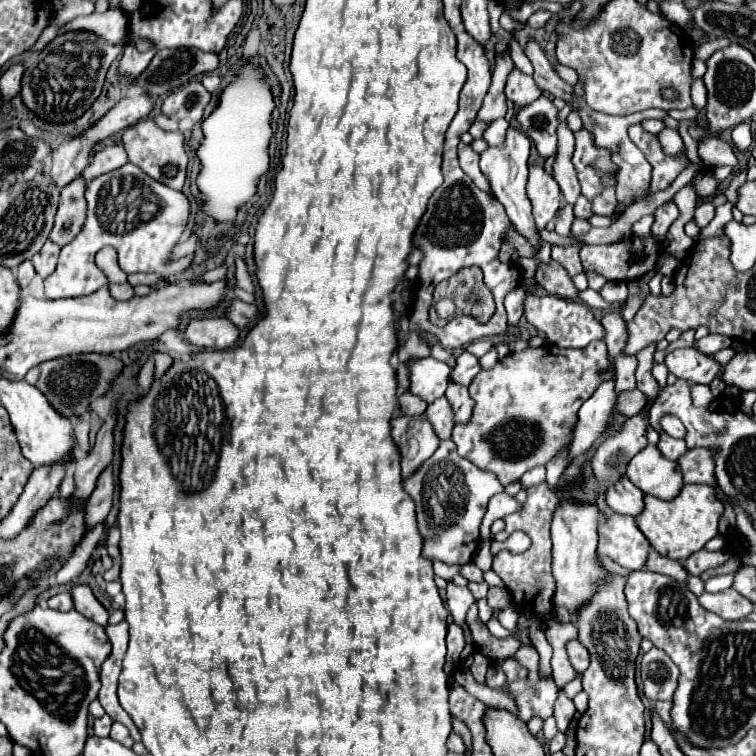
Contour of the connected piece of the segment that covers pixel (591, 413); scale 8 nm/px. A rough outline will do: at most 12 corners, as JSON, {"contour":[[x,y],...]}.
{"contour":[[615,382],[581,406],[569,462],[591,448],[613,416]]}

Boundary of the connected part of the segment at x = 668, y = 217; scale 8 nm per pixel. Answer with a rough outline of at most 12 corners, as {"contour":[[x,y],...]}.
{"contour":[[673,200],[655,212],[651,228],[663,240],[669,226],[677,220],[679,208]]}

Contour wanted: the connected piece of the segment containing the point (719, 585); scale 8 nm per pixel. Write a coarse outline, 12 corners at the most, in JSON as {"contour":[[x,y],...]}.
{"contour":[[731,574],[705,580],[705,590],[719,592],[731,586]]}

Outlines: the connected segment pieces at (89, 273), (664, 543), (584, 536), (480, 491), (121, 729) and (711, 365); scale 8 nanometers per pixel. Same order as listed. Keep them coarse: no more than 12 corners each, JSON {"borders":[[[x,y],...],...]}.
{"borders":[[[127,162],[87,184],[87,222],[45,278],[47,298],[107,285],[127,274],[171,278],[191,214],[181,190]],[[707,484],[669,502],[645,498],[637,526],[685,560],[719,534],[723,504]],[[559,500],[551,522],[553,602],[575,612],[605,570],[599,508]],[[453,440],[405,480],[425,538],[423,554],[459,564],[479,546],[493,472]],[[119,722],[113,724],[111,734],[113,740],[131,748],[133,740],[129,730]],[[697,348],[673,350],[665,364],[693,384],[711,384],[721,370]]]}

